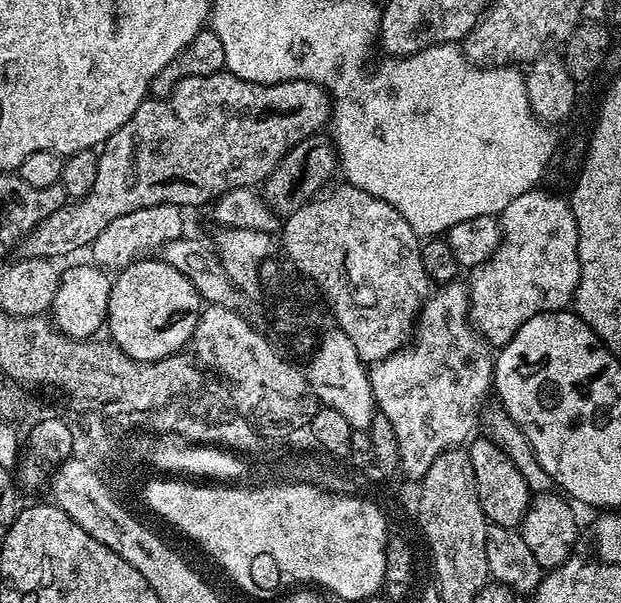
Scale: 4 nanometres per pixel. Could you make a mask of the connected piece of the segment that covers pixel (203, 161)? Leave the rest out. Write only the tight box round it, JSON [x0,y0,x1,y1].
[16,69,332,261]

